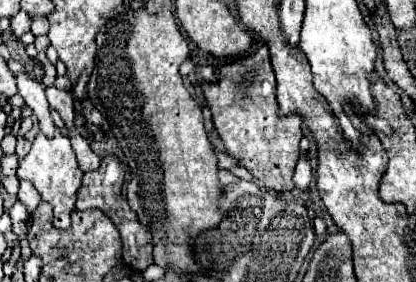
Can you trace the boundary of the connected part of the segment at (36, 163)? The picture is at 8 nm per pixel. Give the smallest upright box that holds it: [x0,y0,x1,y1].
[18,127,84,229]

